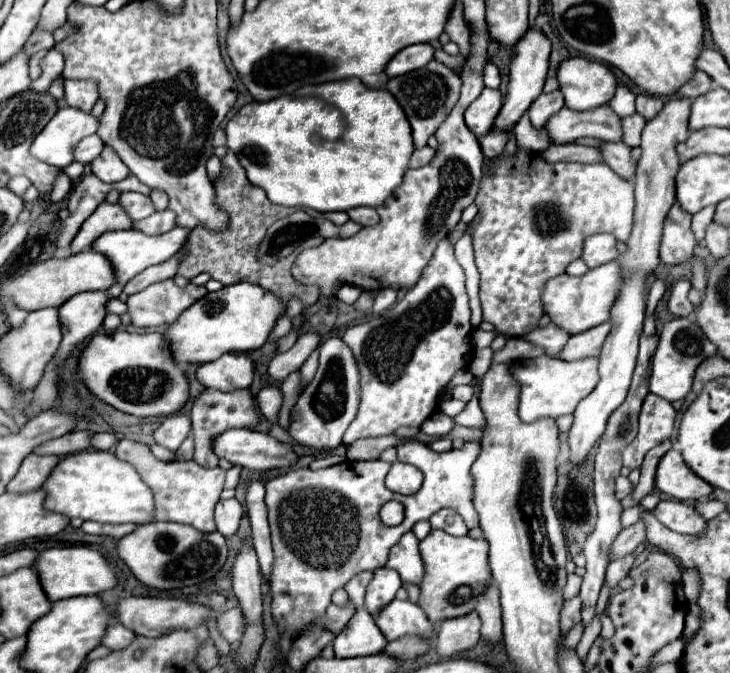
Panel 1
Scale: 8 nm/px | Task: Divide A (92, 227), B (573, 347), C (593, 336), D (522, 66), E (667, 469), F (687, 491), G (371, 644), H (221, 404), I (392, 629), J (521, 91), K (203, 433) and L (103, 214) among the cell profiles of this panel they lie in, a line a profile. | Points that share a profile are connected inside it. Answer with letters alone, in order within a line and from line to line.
A L
B C
D J
E F
G
H K
I

